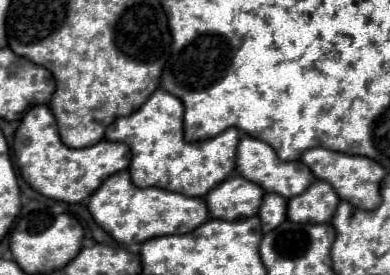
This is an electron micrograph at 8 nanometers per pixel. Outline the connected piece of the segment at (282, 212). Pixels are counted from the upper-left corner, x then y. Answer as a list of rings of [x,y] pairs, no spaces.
[[[266,193],[258,215],[264,233],[276,229],[286,219],[286,197],[278,197],[278,193]]]

